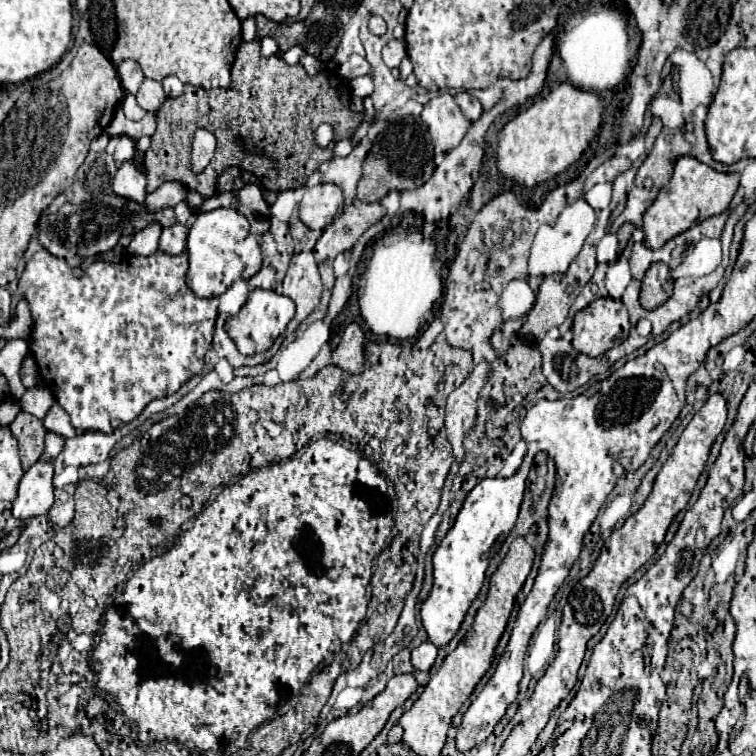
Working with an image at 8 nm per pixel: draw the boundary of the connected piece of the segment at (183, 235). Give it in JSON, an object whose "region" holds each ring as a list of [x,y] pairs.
{"region":[[[183,224],[169,226],[169,230],[161,232],[161,238],[159,238],[161,252],[175,256],[175,254],[185,252],[185,246],[187,246],[187,228]]]}

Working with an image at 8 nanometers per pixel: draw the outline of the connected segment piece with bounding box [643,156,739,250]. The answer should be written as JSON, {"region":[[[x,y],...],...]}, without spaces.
{"region":[[[681,156],[675,162],[675,172],[669,184],[659,190],[657,198],[653,200],[653,204],[647,208],[643,216],[643,232],[645,232],[643,244],[651,250],[657,250],[667,240],[689,230],[697,222],[703,222],[705,218],[725,212],[737,188],[739,188],[739,174],[721,174],[711,166],[699,162],[697,158]]]}

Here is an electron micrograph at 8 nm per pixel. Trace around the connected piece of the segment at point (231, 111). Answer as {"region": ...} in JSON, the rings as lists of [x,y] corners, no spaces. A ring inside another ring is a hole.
{"region":[[[259,38],[253,42],[241,42],[231,68],[229,88],[205,90],[205,88],[185,84],[183,94],[177,98],[167,98],[161,110],[157,112],[157,130],[151,136],[151,146],[145,152],[145,160],[143,160],[145,172],[147,172],[147,192],[157,190],[167,180],[175,180],[185,184],[189,190],[197,190],[203,198],[211,198],[215,192],[215,176],[229,166],[237,166],[253,172],[263,182],[263,186],[273,192],[305,186],[309,176],[323,162],[329,162],[333,158],[331,146],[319,148],[315,144],[317,126],[323,122],[331,124],[335,132],[335,142],[339,142],[343,138],[349,138],[363,122],[363,114],[353,112],[349,104],[351,104],[349,84],[337,72],[321,70],[317,76],[309,76],[303,66],[289,66],[279,54],[269,58],[261,56]],[[197,128],[211,128],[217,136],[217,152],[201,174],[191,172],[191,140]]]}

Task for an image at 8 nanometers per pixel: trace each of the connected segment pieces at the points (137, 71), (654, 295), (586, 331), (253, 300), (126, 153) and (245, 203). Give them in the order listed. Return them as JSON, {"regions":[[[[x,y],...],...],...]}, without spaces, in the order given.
{"regions":[[[[123,60],[119,66],[117,66],[117,74],[121,78],[121,84],[123,88],[129,92],[129,94],[137,94],[141,82],[143,82],[143,72],[141,72],[141,66],[139,62],[135,60]]],[[[653,262],[641,280],[639,302],[645,310],[661,306],[673,292],[673,280],[669,278],[669,266],[665,262]]],[[[599,298],[573,318],[573,348],[585,356],[601,356],[629,336],[629,314],[621,300]]],[[[255,288],[255,290],[249,292],[249,298],[241,306],[241,310],[225,322],[225,330],[227,330],[229,338],[235,342],[235,346],[239,348],[241,354],[253,356],[253,354],[259,354],[259,352],[265,352],[267,348],[271,348],[275,338],[279,334],[283,334],[283,330],[287,328],[287,324],[289,324],[289,320],[293,318],[294,314],[295,302],[291,298],[281,296],[273,290]]],[[[121,136],[115,152],[113,152],[113,158],[115,162],[125,162],[129,158],[135,156],[135,142],[129,138],[129,136]]],[[[245,184],[243,188],[235,190],[237,196],[237,212],[243,214],[249,224],[251,224],[251,232],[253,234],[265,234],[269,230],[269,220],[271,220],[271,212],[267,202],[261,196],[259,186],[255,184]]]]}

